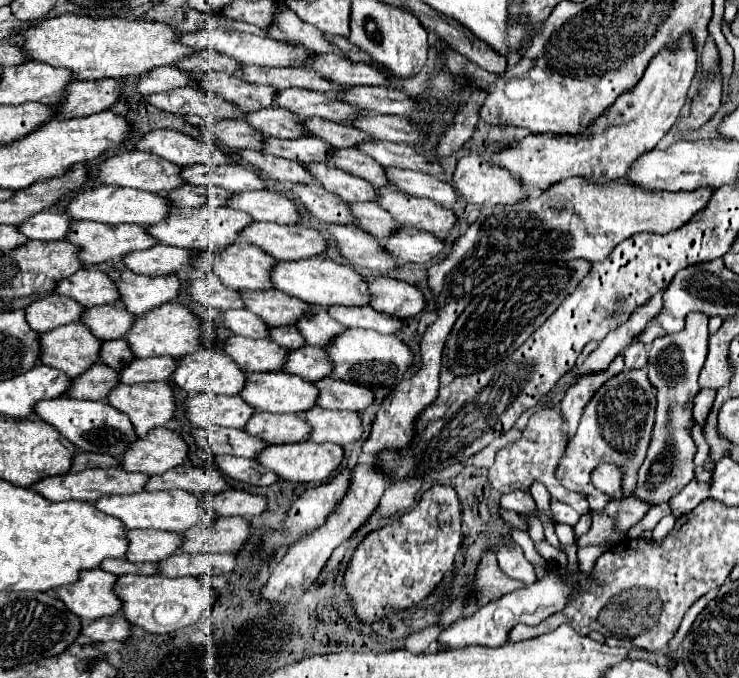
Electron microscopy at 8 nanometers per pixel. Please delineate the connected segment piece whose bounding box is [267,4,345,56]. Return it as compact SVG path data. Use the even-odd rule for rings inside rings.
M281 4L281 12L277 14L277 18L267 34L273 40L291 40L291 44L307 44L307 48L317 48L319 54L335 52L339 56L345 56L345 52L339 50L333 42L329 42L323 32L319 32L315 26L299 20L295 16L295 12L291 12L285 4Z

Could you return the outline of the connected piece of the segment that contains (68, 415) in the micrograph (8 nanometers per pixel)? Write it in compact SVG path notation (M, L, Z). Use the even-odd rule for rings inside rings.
M61 396L53 400L41 400L39 404L35 404L33 412L39 420L51 424L61 436L73 442L77 450L121 456L127 450L127 446L137 440L129 418L105 402L87 402Z

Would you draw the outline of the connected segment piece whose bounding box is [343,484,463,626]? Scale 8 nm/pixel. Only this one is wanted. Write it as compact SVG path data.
M435 484L429 490L425 490L417 506L399 514L391 524L371 530L357 544L343 576L343 588L349 598L349 606L353 608L353 614L359 618L359 622L371 626L389 614L403 612L409 606L425 600L435 590L435 586L443 580L443 576L451 572L457 550L461 546L461 536L463 536L463 526L461 526L457 492L451 486L441 486L441 484Z

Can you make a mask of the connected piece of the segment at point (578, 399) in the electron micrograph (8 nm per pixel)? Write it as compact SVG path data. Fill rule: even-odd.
M619 354L613 362L611 368L607 368L607 372L599 372L599 376L579 376L579 380L575 380L575 384L571 384L571 388L567 388L563 400L561 400L561 412L567 420L565 424L565 432L569 434L569 438L575 434L579 418L583 414L585 404L591 400L591 396L595 394L595 390L607 382L611 376L619 374L623 370L623 354Z

